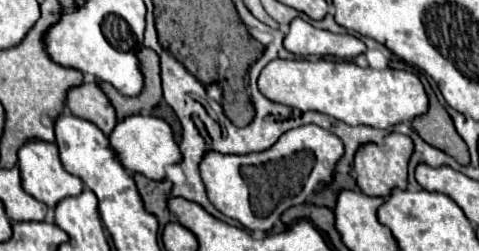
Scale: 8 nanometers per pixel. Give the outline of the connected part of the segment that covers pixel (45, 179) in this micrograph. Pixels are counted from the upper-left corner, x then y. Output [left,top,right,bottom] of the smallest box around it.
[17,141,83,207]

